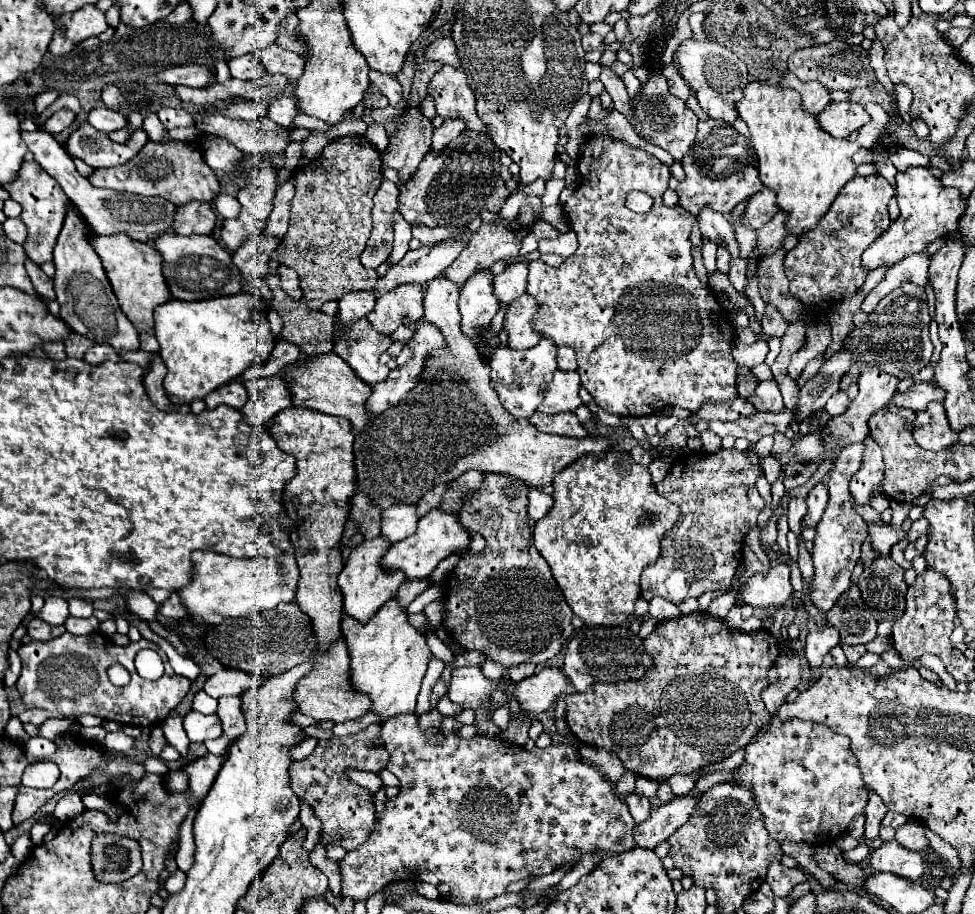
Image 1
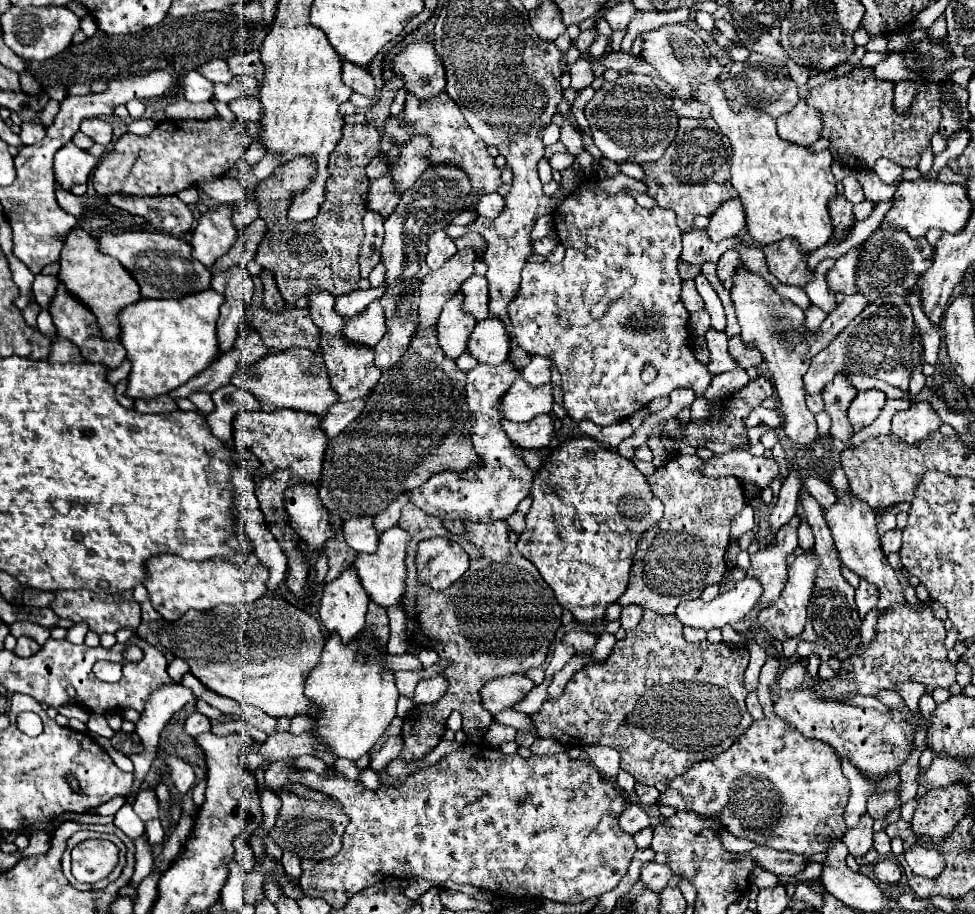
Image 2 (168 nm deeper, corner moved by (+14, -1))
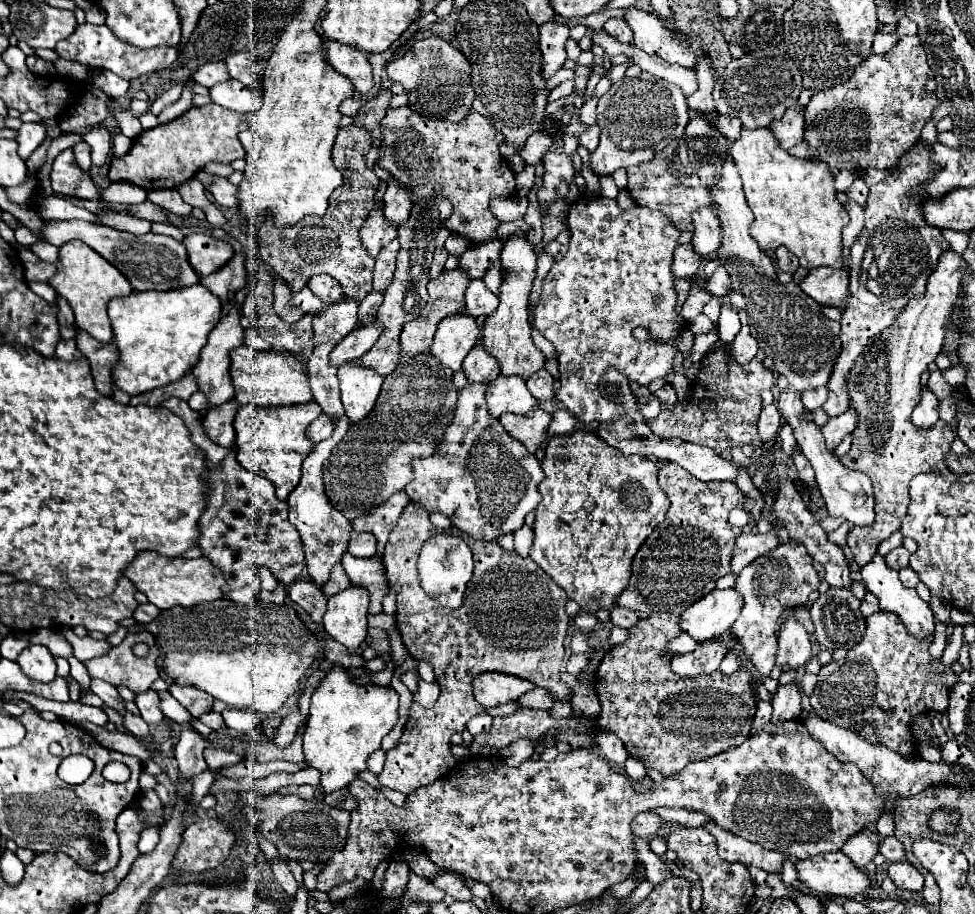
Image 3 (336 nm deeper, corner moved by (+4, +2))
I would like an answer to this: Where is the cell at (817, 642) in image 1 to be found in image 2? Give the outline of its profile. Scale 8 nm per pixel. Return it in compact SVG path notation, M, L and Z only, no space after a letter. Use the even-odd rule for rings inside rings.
M794 658L786 668L784 672L780 674L778 678L778 686L784 688L784 690L796 690L800 688L800 684L804 682L804 676L806 676L806 666L800 658Z

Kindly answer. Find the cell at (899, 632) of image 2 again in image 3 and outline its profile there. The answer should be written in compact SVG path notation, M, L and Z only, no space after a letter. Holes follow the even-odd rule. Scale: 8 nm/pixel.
M880 611L870 615L860 643L848 649L844 659L830 661L820 669L816 689L810 697L812 711L844 729L858 729L870 723L882 745L906 759L916 759L916 739L910 729L912 719L922 711L946 709L948 693L958 683L958 675L950 667L930 657L930 643L914 641L892 613Z

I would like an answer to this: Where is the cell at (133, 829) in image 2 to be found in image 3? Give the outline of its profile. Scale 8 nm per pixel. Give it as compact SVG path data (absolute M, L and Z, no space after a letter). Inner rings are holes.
M146 831L142 837L140 837L140 843L138 843L138 851L140 851L140 855L146 855L146 853L150 853L150 851L154 851L154 847L158 845L158 841L160 841L160 835L158 835L158 831Z

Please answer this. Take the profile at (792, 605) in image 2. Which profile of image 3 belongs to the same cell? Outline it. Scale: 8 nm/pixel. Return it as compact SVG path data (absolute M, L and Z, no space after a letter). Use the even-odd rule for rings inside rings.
M794 611L788 613L786 621L780 627L778 635L778 651L776 651L776 665L780 671L800 669L812 659L812 643L806 629L796 621Z

